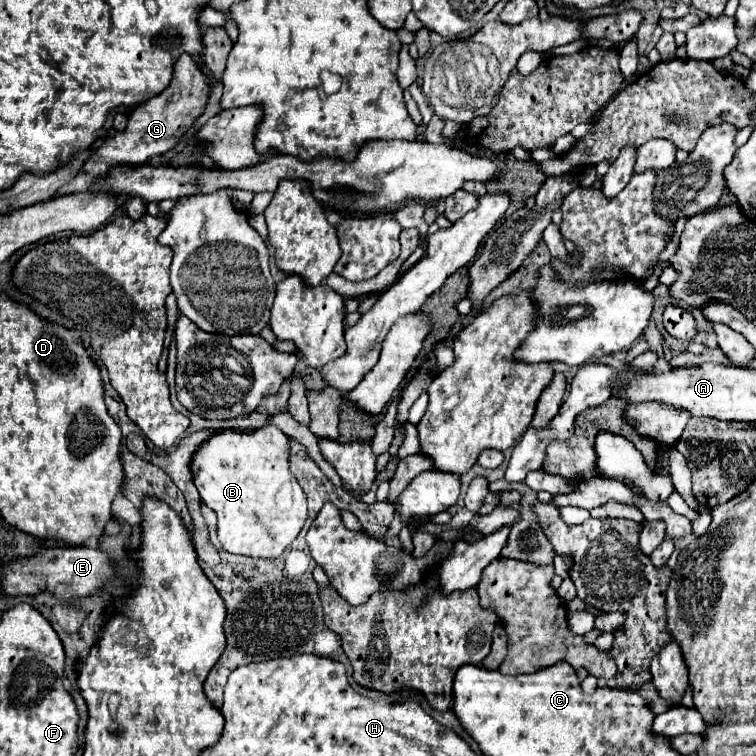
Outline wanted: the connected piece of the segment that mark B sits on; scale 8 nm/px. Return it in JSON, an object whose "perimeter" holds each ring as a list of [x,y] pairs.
{"perimeter":[[[264,425],[262,429],[252,433],[222,429],[210,439],[206,439],[200,449],[196,449],[190,469],[202,503],[218,515],[218,539],[228,553],[258,559],[276,559],[302,531],[308,517],[306,493],[296,481],[296,477],[290,473],[290,439],[278,427]]]}

